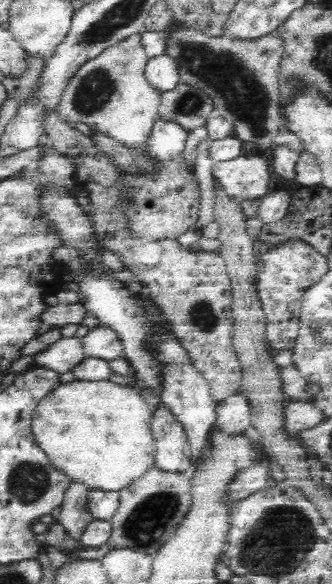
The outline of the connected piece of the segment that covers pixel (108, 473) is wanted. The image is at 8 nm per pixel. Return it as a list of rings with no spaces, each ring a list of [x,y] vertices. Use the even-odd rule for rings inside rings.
[[[73,380],[59,384],[37,404],[31,423],[36,444],[46,453],[49,461],[72,481],[85,484],[90,490],[120,492],[121,488],[155,466],[156,445],[150,429],[152,417],[153,411],[142,392],[130,385],[120,386],[109,380]]]

